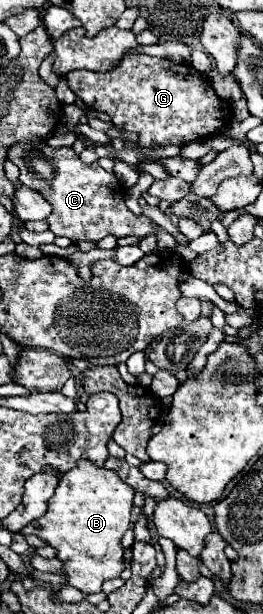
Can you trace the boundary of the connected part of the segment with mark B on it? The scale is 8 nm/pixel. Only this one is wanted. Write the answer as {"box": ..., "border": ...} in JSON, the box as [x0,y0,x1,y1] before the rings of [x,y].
{"box":[25,461,131,595],"border":[[[79,461],[75,469],[59,479],[55,495],[49,499],[47,513],[35,521],[35,525],[27,525],[25,535],[37,535],[57,551],[55,557],[63,561],[61,575],[67,577],[67,585],[85,595],[99,593],[107,579],[121,577],[125,569],[121,537],[131,525],[131,509],[131,487],[127,487],[119,475],[91,465],[91,461]]]}

